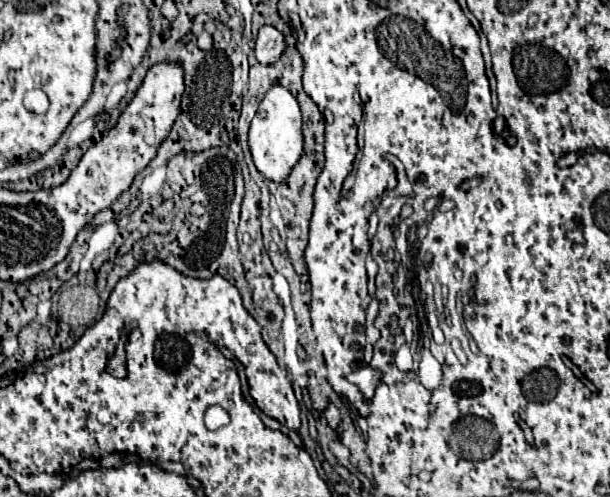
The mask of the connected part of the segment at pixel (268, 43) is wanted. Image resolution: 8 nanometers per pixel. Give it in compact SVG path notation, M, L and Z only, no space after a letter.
M262 26L256 38L256 58L260 64L274 64L286 48L284 34L274 26Z

